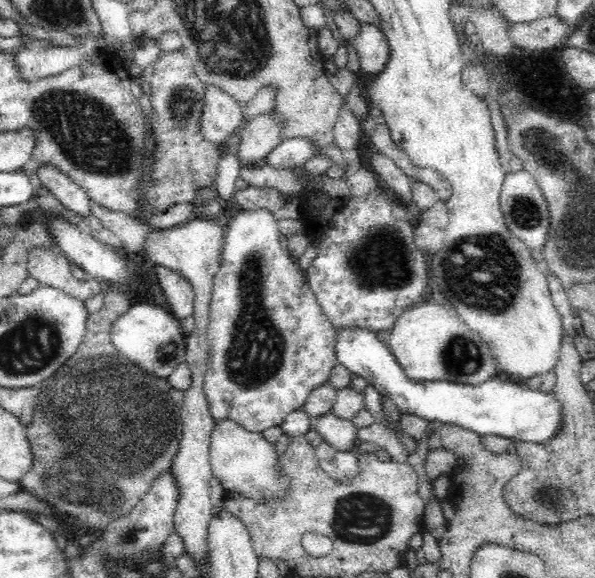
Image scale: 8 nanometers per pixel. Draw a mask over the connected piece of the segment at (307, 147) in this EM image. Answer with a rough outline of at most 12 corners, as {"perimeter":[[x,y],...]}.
{"perimeter":[[285,139],[261,165],[297,169],[321,155],[315,141]]}

